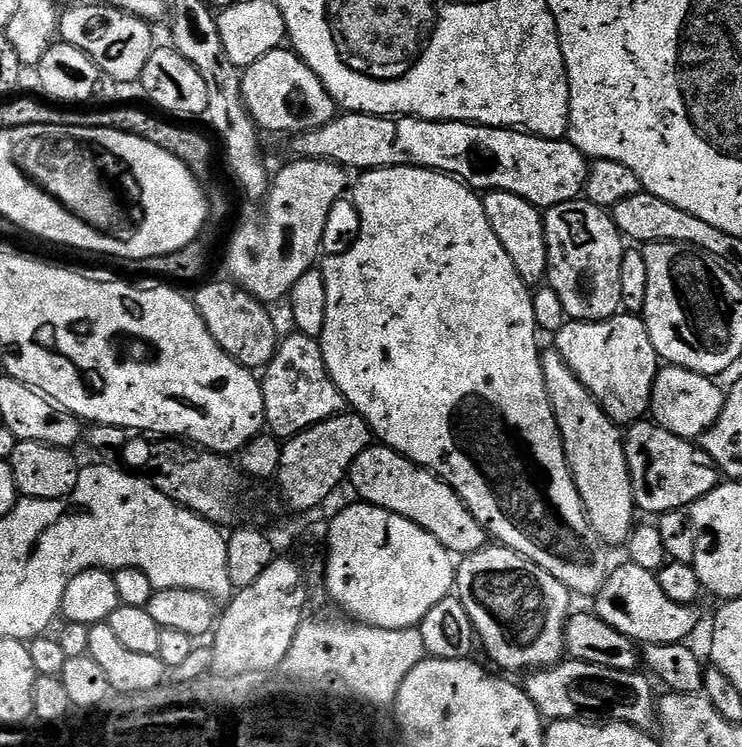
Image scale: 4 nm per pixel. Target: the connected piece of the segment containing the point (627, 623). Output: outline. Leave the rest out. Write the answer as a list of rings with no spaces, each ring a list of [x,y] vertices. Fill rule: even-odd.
[[[630,562],[609,571],[594,597],[594,603],[596,616],[602,618],[606,626],[618,630],[618,634],[626,634],[626,638],[635,640],[640,646],[687,641],[687,636],[695,630],[700,620],[693,605],[670,602],[670,598],[662,594],[662,586],[658,586],[655,572],[647,572],[642,570],[642,566],[634,566]]]

